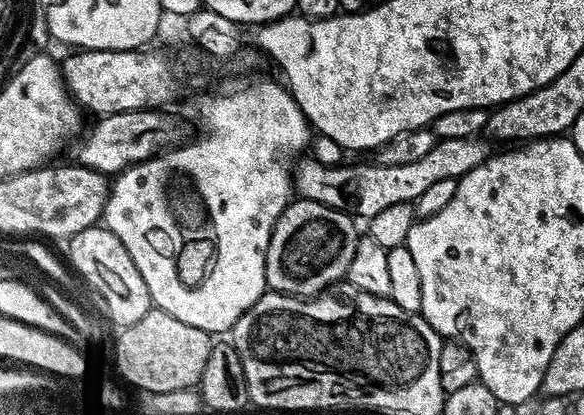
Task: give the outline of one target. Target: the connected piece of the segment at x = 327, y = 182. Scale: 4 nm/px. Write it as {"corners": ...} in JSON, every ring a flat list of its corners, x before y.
{"corners":[[475,135,441,139,434,149,430,149,430,153,426,153,426,157,422,157,422,161,410,161,410,165,323,167,317,159,305,157,297,165,296,175,294,171,294,191,299,198,318,201,327,207,344,211,357,220,367,221,378,217,382,209,390,209,390,205,412,203,438,181,460,180,466,173,470,173,470,169,489,159,494,151,491,145,487,138]]}

